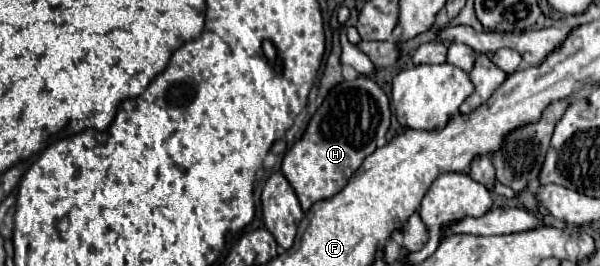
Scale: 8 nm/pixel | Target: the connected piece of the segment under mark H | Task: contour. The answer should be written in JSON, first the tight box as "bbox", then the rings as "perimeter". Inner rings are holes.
{"bbox":[281,77,389,213],"perimeter":[[[357,77],[333,87],[333,91],[313,115],[301,141],[287,149],[281,165],[281,171],[295,189],[305,213],[309,207],[313,207],[313,203],[331,199],[345,189],[351,175],[361,167],[365,157],[369,157],[377,145],[385,143],[389,117],[389,99],[373,79]]]}

